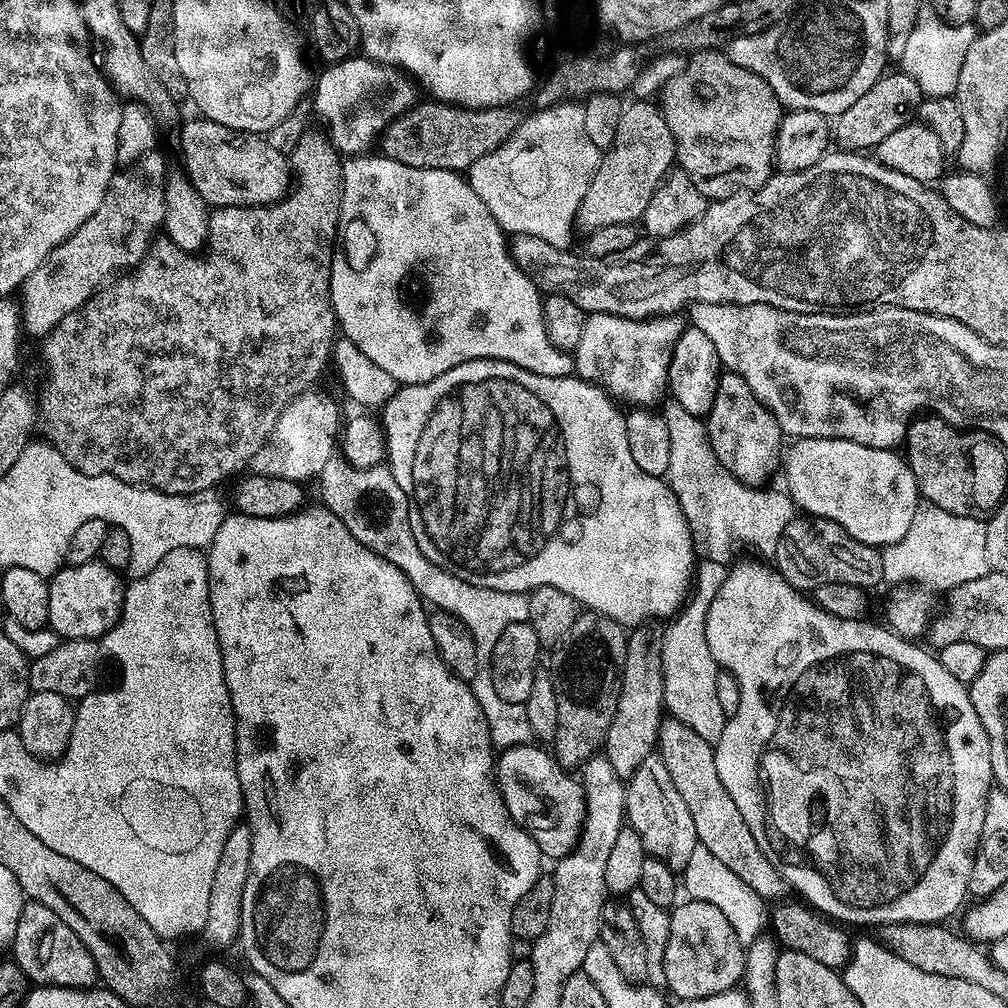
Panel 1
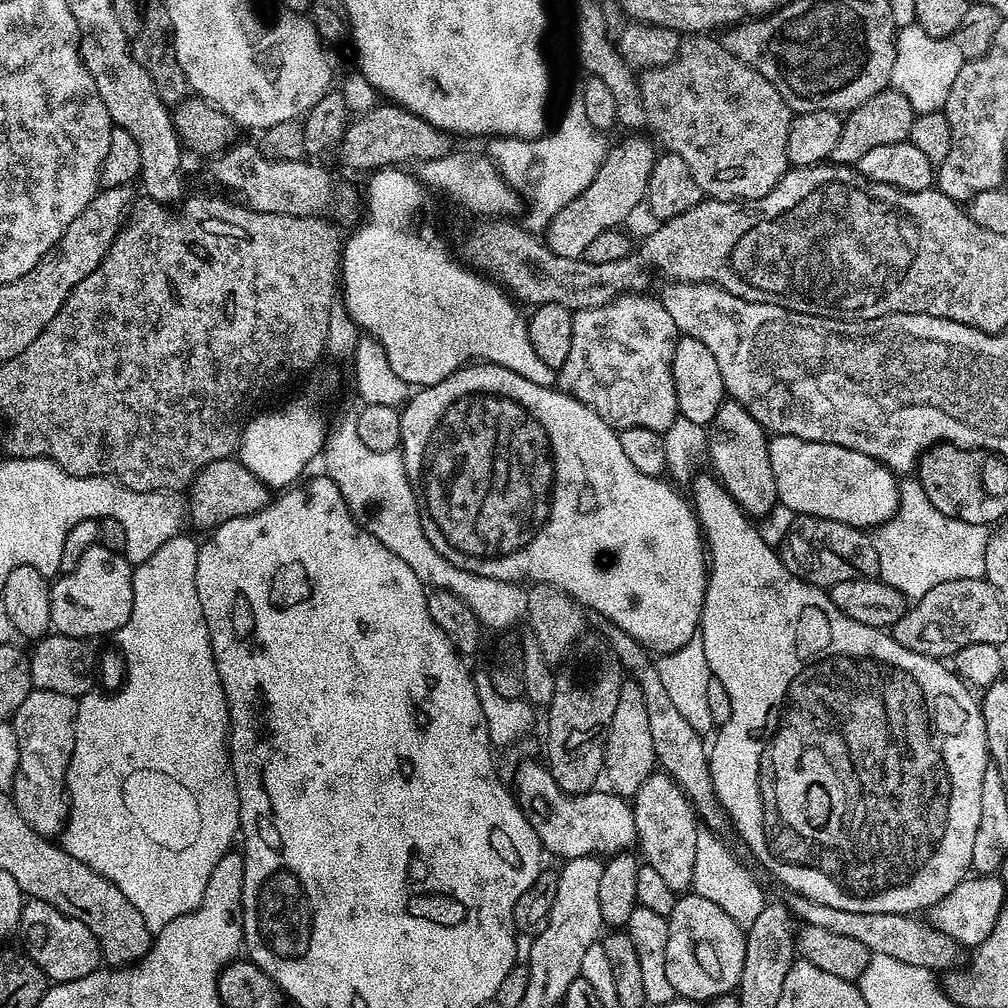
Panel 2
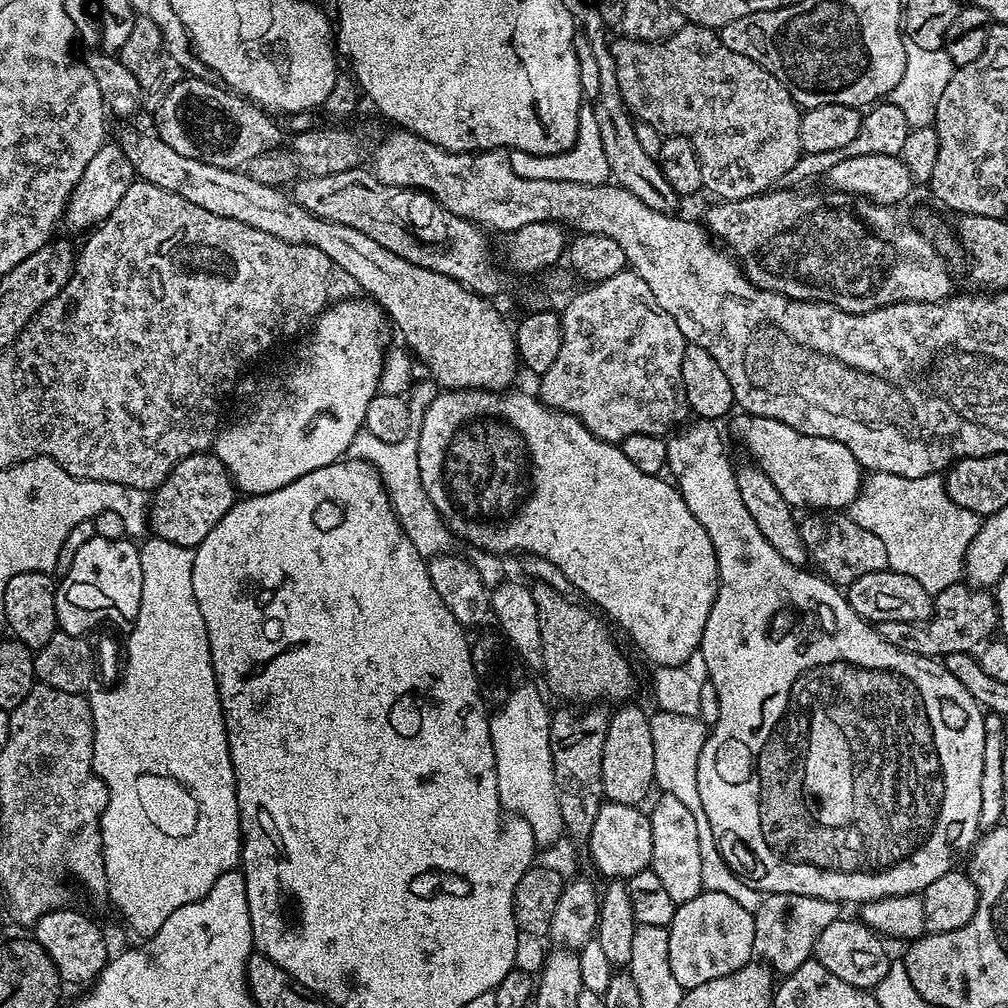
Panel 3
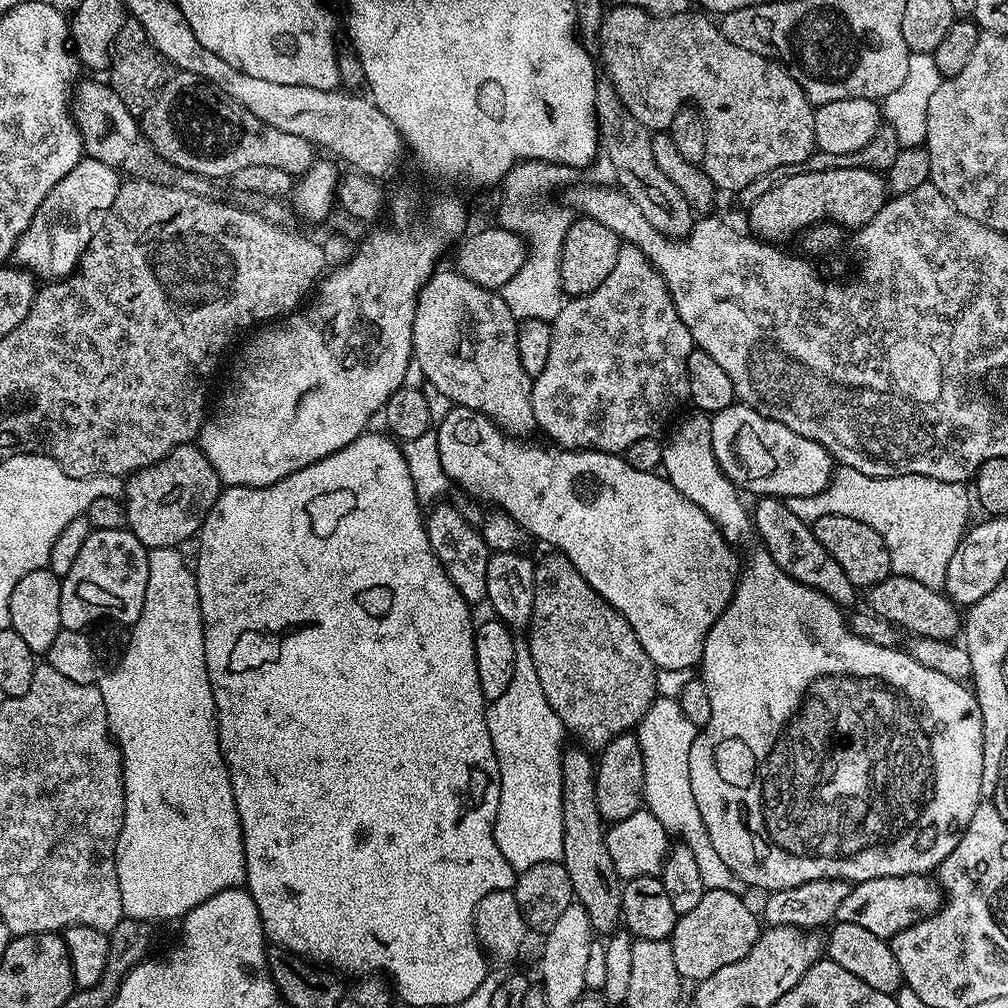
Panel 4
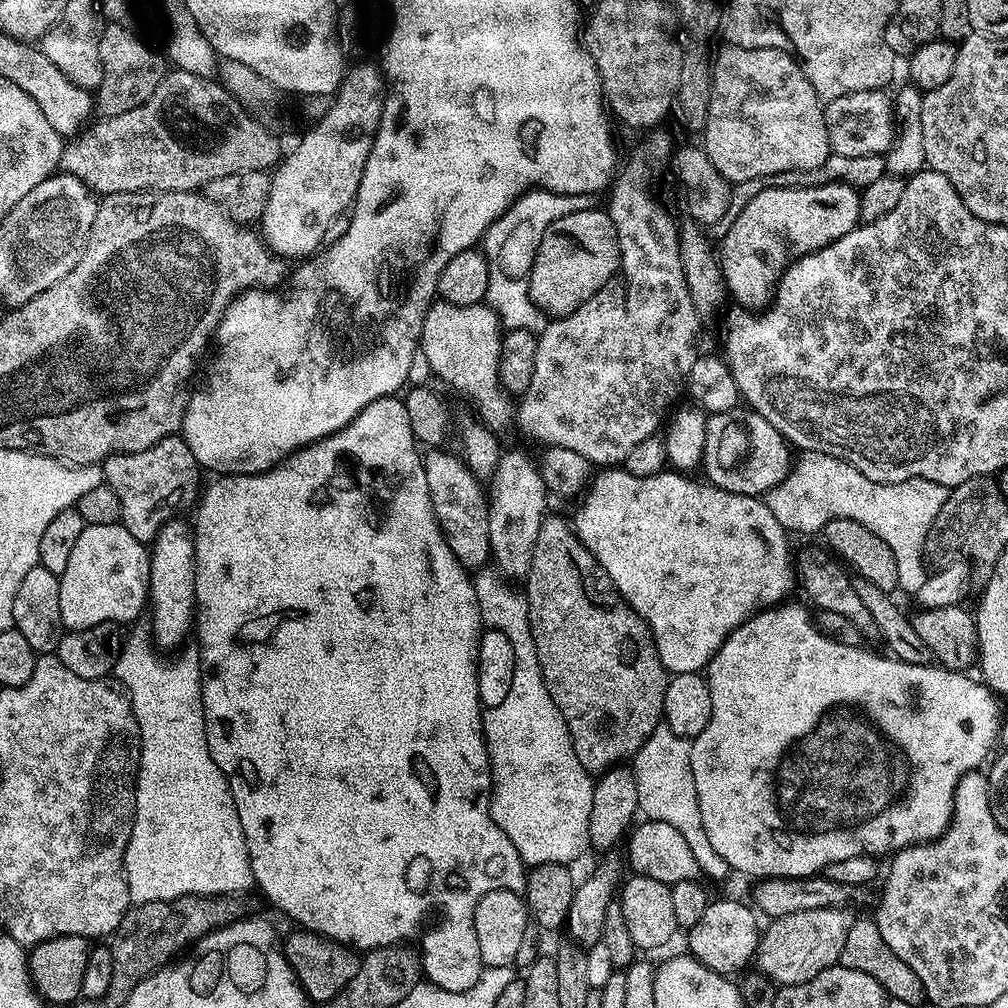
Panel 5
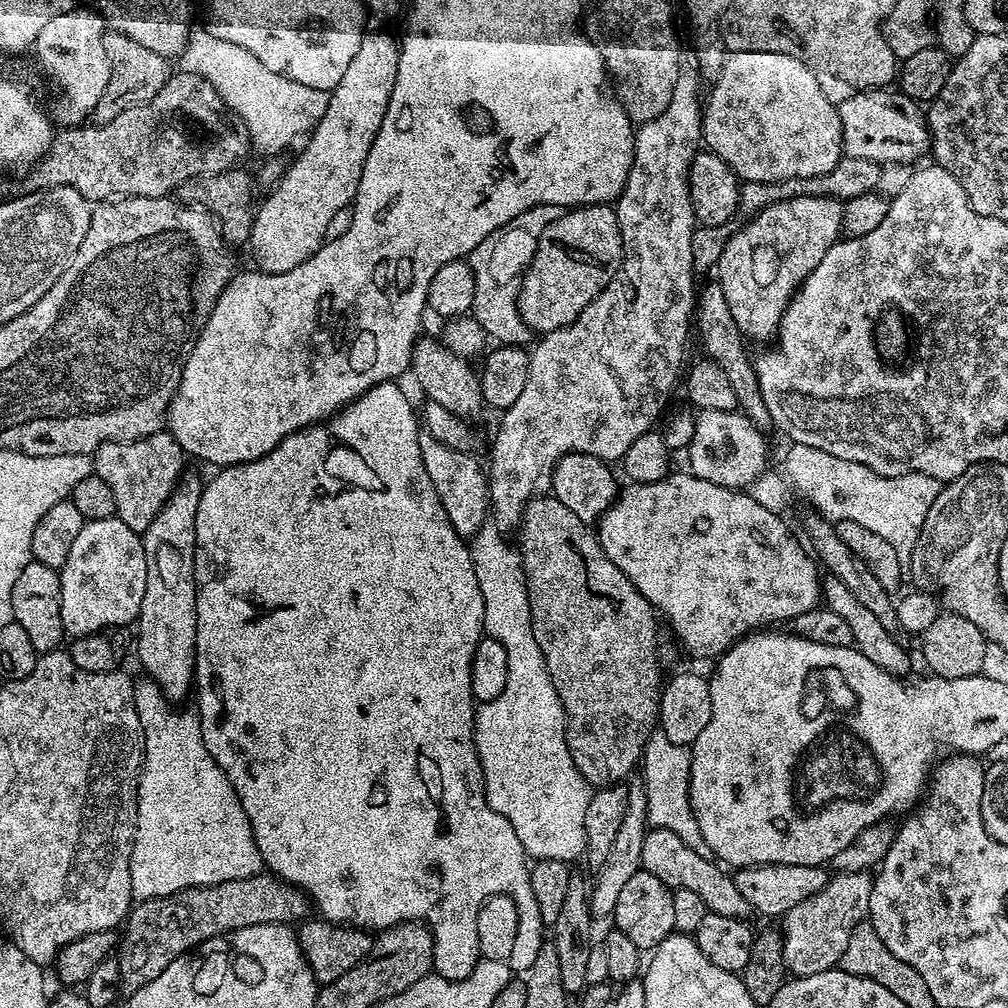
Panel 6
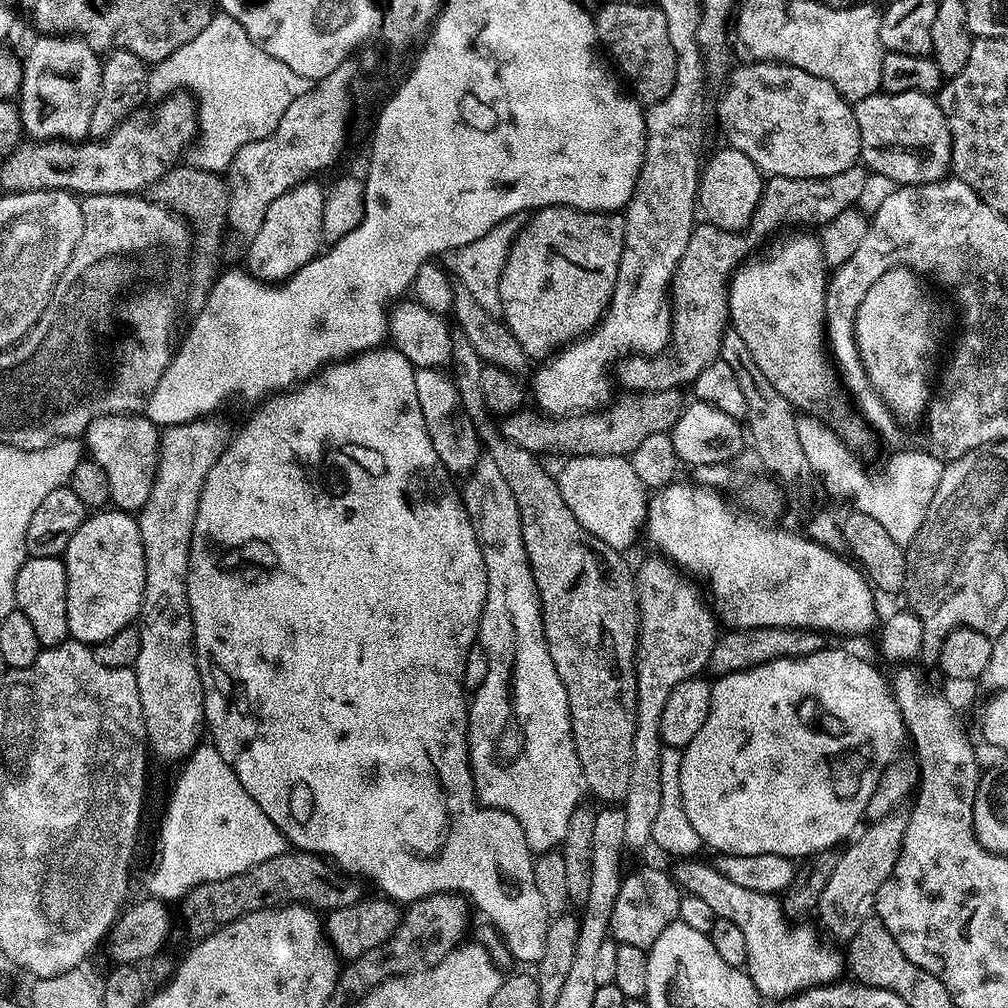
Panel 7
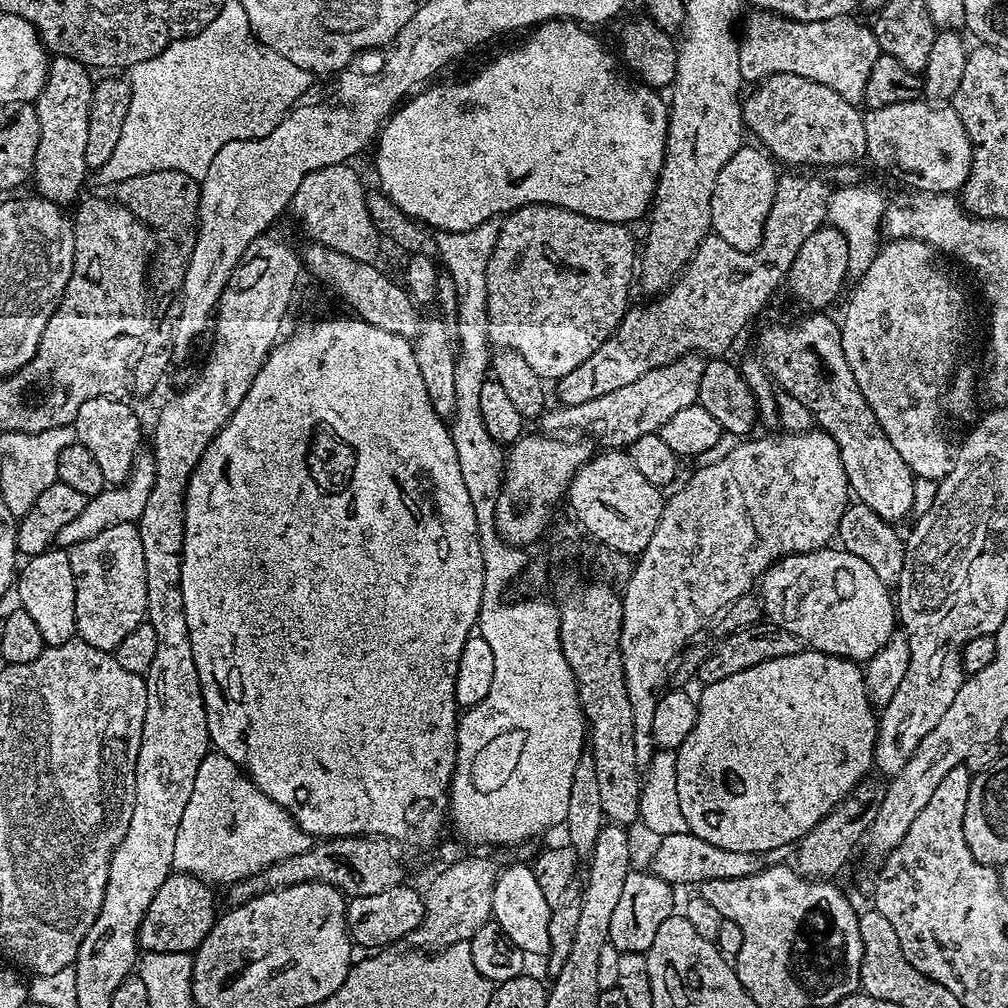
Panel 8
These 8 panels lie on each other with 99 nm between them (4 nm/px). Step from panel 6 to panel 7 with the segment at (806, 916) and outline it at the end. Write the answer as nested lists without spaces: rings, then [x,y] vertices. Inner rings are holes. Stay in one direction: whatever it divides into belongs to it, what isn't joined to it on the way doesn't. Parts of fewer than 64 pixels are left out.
[[[900,810],[894,811],[886,818],[869,823],[868,829],[865,827],[843,849],[845,852],[841,851],[837,855],[834,874],[830,874],[830,880],[826,882],[826,888],[816,902],[814,916],[820,919],[821,926],[830,935],[837,936],[841,942],[851,940],[858,926],[862,926],[862,922],[873,911],[876,891],[882,886],[882,882],[886,882],[886,878],[890,878],[898,862],[907,825],[907,815]]]

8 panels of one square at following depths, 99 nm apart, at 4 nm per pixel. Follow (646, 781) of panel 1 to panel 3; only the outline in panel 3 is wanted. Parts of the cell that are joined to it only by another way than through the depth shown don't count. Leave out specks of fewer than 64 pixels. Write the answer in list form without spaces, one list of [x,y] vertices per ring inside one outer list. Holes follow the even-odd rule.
[[[657,795],[656,805],[648,816],[652,827],[652,863],[650,865],[654,874],[662,881],[663,888],[674,898],[676,905],[690,902],[690,898],[698,898],[698,894],[704,891],[702,882],[702,846],[698,846],[698,829],[694,822],[694,814],[678,798],[673,796]]]

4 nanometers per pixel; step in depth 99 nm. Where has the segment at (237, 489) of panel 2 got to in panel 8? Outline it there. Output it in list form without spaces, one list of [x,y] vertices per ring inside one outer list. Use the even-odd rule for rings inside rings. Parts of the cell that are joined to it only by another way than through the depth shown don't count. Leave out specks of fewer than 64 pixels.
[[[99,396],[82,402],[74,421],[76,439],[94,459],[98,461],[98,467],[102,469],[102,478],[105,485],[119,486],[127,480],[132,472],[136,457],[142,451],[140,445],[140,416],[124,401],[124,398],[114,396]]]

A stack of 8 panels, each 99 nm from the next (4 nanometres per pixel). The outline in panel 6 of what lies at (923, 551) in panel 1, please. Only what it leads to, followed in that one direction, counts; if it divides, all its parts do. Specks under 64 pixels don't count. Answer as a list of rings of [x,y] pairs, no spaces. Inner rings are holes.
[[[792,444],[784,461],[789,465],[791,482],[786,482],[779,471],[768,470],[748,485],[748,496],[760,506],[777,514],[792,500],[792,490],[810,500],[815,511],[833,522],[861,523],[874,534],[885,538],[894,547],[902,562],[907,561],[917,544],[918,534],[925,524],[926,514],[934,504],[943,483],[921,472],[896,476],[882,476],[858,462],[834,458],[818,447]]]

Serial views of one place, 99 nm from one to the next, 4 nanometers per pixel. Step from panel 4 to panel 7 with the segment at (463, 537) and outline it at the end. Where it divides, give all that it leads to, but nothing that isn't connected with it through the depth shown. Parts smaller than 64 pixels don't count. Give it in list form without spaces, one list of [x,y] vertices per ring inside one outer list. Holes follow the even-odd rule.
[[[416,368],[414,390],[418,406],[422,406],[422,418],[426,422],[430,442],[434,442],[434,450],[438,450],[442,466],[453,477],[460,478],[471,473],[476,467],[476,461],[481,459],[482,440],[480,444],[479,438],[476,437],[476,428],[472,425],[473,421],[460,405],[459,392],[453,384],[452,376],[443,376],[442,373],[444,372],[435,368]]]

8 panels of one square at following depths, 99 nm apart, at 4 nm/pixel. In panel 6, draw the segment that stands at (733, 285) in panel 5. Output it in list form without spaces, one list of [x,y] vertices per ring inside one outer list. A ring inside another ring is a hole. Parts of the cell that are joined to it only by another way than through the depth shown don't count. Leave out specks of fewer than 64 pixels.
[[[795,196],[764,207],[754,219],[733,232],[716,265],[716,280],[745,339],[770,342],[776,338],[791,296],[800,289],[814,266],[826,258],[826,250],[841,239],[843,227],[844,205],[835,196]]]

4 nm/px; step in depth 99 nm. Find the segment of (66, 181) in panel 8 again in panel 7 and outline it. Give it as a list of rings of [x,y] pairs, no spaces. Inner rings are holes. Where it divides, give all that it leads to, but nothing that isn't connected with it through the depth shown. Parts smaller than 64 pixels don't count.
[[[40,34],[37,40],[28,48],[28,53],[22,56],[24,69],[22,82],[18,93],[20,110],[20,126],[28,132],[33,141],[41,140],[71,140],[80,142],[88,136],[90,118],[94,115],[94,106],[100,93],[101,57],[85,40],[75,34]]]

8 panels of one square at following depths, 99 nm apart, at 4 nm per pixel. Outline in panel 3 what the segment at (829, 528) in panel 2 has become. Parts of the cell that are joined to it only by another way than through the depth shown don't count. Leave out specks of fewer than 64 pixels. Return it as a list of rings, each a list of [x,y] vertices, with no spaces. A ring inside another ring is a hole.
[[[812,510],[805,516],[808,517],[799,521],[802,546],[806,546],[811,567],[824,579],[837,586],[847,586],[853,584],[858,578],[862,578],[862,574],[883,572],[888,568],[886,549],[881,539],[877,534],[870,533],[858,526],[857,522],[852,521],[843,511]]]

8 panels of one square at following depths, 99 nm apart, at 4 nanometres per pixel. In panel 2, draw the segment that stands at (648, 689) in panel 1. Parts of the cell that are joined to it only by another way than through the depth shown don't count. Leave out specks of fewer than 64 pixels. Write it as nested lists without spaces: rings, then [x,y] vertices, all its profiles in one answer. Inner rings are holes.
[[[625,679],[624,684],[618,690],[618,707],[614,709],[614,718],[604,738],[603,779],[605,781],[608,779],[607,787],[615,795],[632,798],[642,786],[642,782],[646,782],[646,778],[652,775],[657,764],[642,690],[639,689],[634,679]]]

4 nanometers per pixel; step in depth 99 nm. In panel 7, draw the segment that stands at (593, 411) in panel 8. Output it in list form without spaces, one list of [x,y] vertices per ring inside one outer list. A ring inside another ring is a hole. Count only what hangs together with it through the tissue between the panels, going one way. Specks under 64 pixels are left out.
[[[662,390],[655,393],[632,394],[624,400],[617,399],[608,407],[592,413],[577,413],[568,417],[540,417],[535,411],[521,410],[514,412],[501,419],[499,433],[507,440],[514,442],[522,449],[528,449],[534,454],[560,450],[570,456],[625,456],[631,455],[650,434],[668,432],[676,424],[684,409],[684,401],[680,398],[681,393],[676,390]]]

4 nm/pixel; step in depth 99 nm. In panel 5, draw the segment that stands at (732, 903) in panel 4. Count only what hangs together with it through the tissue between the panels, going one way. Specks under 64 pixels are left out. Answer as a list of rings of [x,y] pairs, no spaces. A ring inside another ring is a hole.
[[[713,899],[706,906],[706,914],[702,914],[702,919],[687,929],[687,951],[702,966],[714,970],[719,976],[731,977],[732,972],[746,967],[756,955],[762,933],[762,924],[756,921],[757,913],[749,908],[736,900]]]

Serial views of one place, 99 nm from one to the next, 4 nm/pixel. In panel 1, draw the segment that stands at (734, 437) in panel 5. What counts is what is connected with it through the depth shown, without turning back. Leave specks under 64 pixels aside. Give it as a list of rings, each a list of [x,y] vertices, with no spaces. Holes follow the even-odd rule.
[[[800,438],[793,444],[796,445],[788,452],[788,462],[784,466],[784,476],[788,479],[786,491],[792,497],[797,509],[803,510],[810,516],[821,516],[827,520],[838,522],[851,536],[858,538],[858,542],[866,542],[873,546],[887,546],[897,543],[910,532],[911,522],[914,519],[918,503],[918,489],[914,474],[910,470],[907,459],[903,455],[895,456],[897,453],[891,449],[871,448],[870,446],[862,446],[858,442],[850,442],[849,440],[806,440]]]

